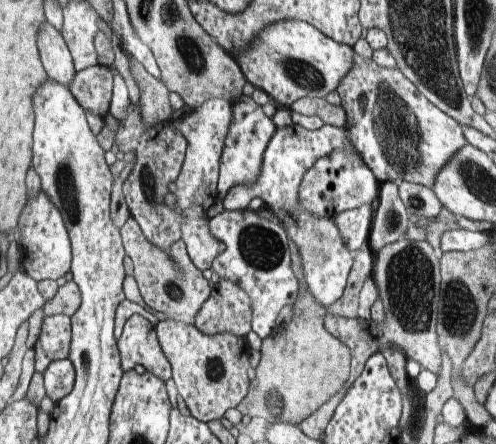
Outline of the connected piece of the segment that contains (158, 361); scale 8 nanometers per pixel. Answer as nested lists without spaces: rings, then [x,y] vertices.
[[[133,314],[125,322],[118,349],[121,349],[122,369],[130,371],[136,365],[143,365],[156,377],[170,379],[172,366],[162,351],[157,329],[140,314]]]

